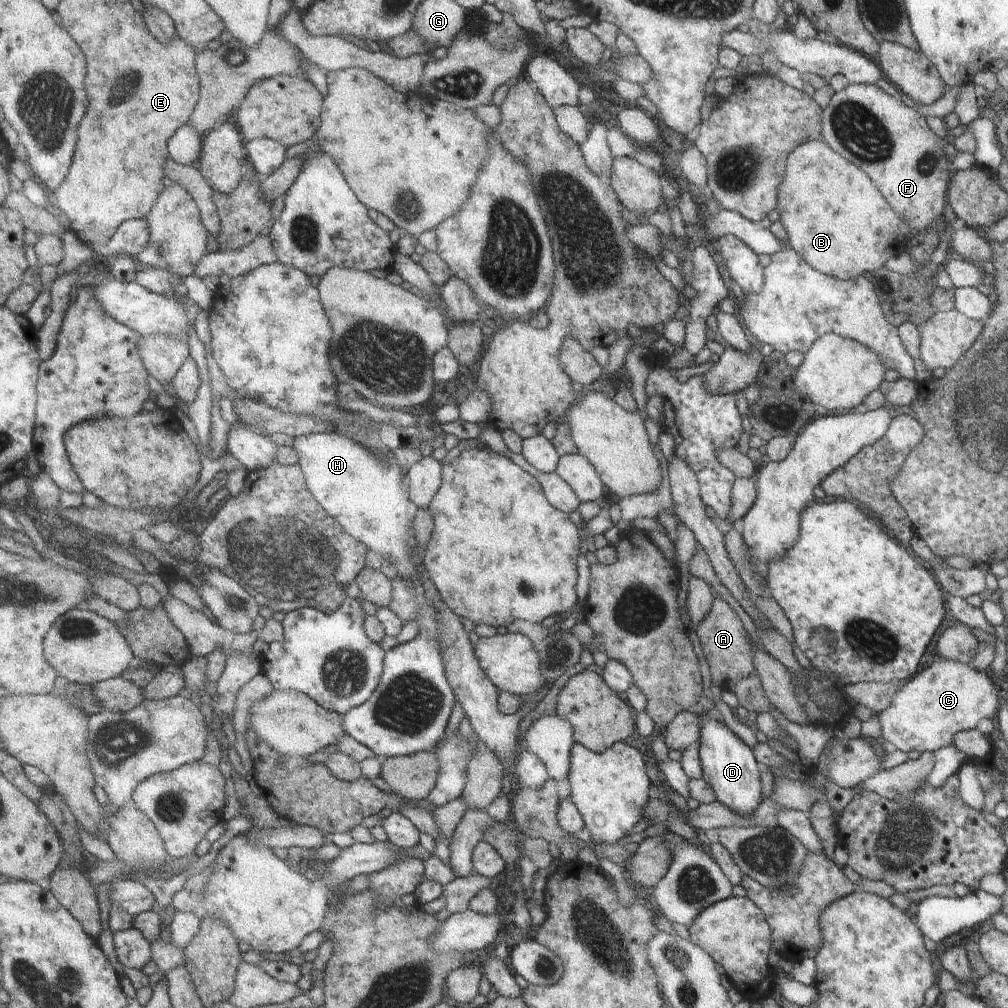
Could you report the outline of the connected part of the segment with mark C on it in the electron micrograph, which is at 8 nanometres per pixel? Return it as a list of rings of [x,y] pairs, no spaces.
[[[936,657],[930,666],[917,672],[893,694],[887,709],[877,713],[876,719],[879,722],[880,739],[890,749],[905,753],[910,751],[935,753],[935,750],[951,745],[954,734],[976,729],[980,721],[994,718],[996,713],[996,690],[989,680],[988,672],[977,672],[965,664]]]

